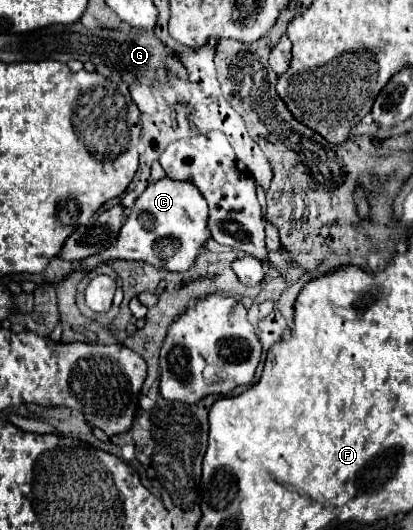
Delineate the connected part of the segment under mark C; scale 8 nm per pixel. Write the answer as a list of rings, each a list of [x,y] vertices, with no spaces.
[[[169,177],[151,181],[129,211],[125,225],[119,231],[119,239],[105,251],[79,261],[73,271],[91,271],[101,263],[113,259],[137,259],[167,271],[187,271],[195,263],[205,241],[211,237],[207,219],[207,201],[191,181],[175,181]]]

